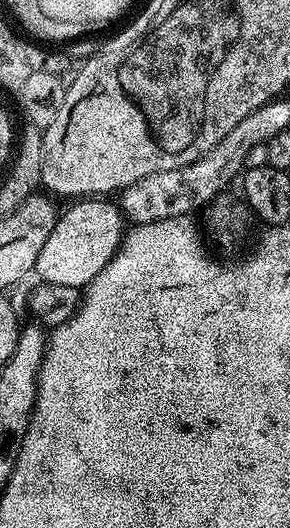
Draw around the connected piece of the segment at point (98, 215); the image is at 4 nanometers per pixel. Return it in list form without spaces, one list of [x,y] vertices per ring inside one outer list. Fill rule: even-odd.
[[[83,198],[72,208],[63,212],[59,221],[51,224],[49,238],[45,238],[45,246],[41,246],[41,254],[37,254],[33,272],[42,283],[69,286],[76,290],[86,289],[91,279],[101,272],[110,262],[119,248],[119,241],[125,232],[125,221],[107,198]]]

